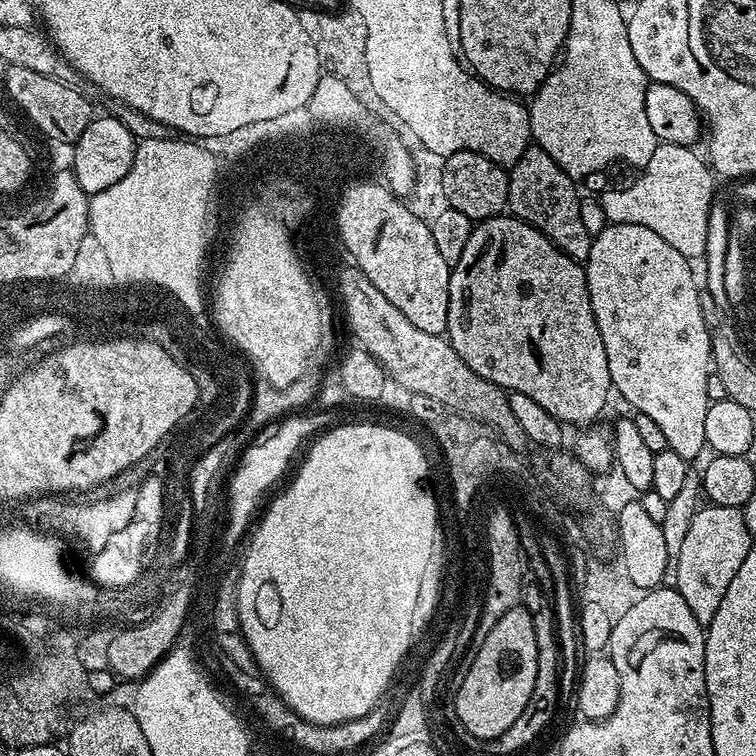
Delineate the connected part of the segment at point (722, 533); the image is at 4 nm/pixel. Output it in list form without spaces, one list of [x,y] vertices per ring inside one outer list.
[[[706,504],[690,520],[674,560],[674,586],[686,600],[696,620],[707,626],[717,613],[730,581],[753,547],[752,533],[745,526],[744,514],[736,507]]]

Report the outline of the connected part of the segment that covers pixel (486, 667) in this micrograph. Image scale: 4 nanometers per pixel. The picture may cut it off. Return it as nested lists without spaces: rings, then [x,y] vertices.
[[[517,606],[498,618],[494,630],[486,634],[486,642],[482,642],[470,670],[466,670],[466,678],[462,678],[456,712],[469,737],[477,736],[481,742],[487,742],[498,738],[498,734],[506,734],[518,722],[518,714],[526,710],[526,702],[530,702],[534,674],[538,674],[538,646],[532,614],[527,608]]]

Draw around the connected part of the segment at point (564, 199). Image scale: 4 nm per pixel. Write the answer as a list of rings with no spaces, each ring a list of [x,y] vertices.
[[[537,146],[528,147],[508,172],[507,211],[546,234],[546,238],[570,258],[584,262],[590,254],[593,233],[586,230],[586,222],[580,217],[582,199],[579,195],[577,181],[569,177],[546,150]]]

